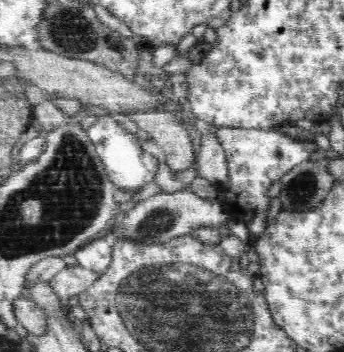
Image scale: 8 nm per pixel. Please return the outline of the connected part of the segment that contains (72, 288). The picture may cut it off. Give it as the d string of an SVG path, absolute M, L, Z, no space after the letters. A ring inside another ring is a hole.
M66 265L49 282L51 290L58 295L58 299L66 303L87 290L101 276L97 271L88 270L81 265Z

